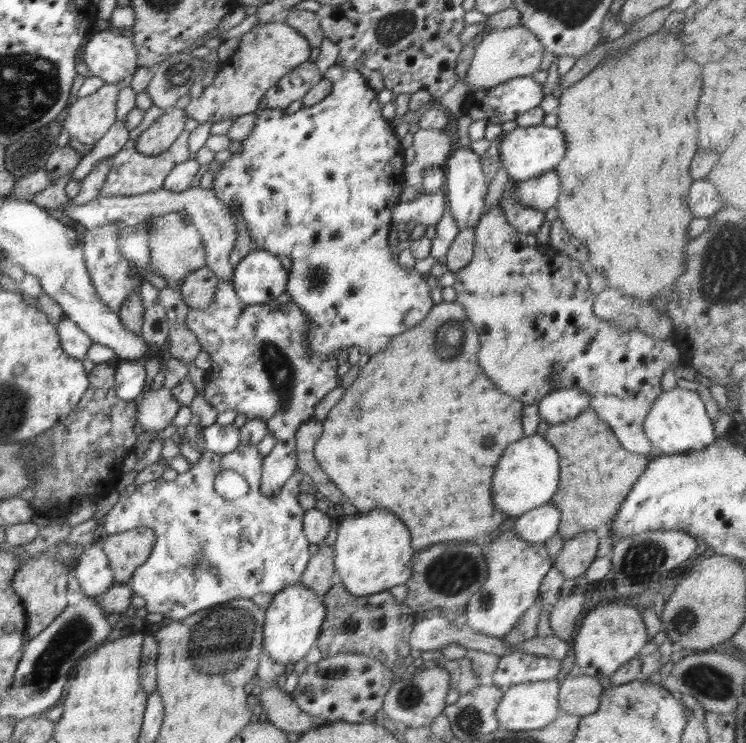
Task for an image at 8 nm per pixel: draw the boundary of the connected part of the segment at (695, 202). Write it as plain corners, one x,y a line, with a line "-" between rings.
698,180
690,186
690,212
696,218
711,217
726,206
725,200
718,194
717,188
709,180

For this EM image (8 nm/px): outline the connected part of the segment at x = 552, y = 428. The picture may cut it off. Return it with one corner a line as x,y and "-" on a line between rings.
590,408
570,421
550,425
543,437
560,457
560,482
549,500
561,512
557,530
560,538
565,541
586,531
602,531
619,513
620,505
650,460
646,454
624,450
608,424

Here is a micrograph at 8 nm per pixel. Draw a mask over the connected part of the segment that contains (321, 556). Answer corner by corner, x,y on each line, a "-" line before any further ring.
322,544
320,550
312,554
299,582
324,596
336,581
334,547

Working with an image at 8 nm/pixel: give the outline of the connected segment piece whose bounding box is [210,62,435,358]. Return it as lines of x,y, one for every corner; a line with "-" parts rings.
338,62
331,66
329,77
332,84
331,93
326,98
320,100
316,104
309,107
302,107
299,111
288,114
285,109
270,107
261,109
256,113
256,120
252,130
242,140
242,150
232,153
228,161
226,161
217,173
213,174
213,181
210,185
214,191
215,197
219,202
223,202
225,206
238,204
240,208
240,216
244,218
250,231
250,238
253,247
264,249
275,254
278,257
282,254
288,256
292,254
292,248
296,244
304,244
304,248
308,250
308,258
300,258
300,262
304,260
306,264
302,266
314,266
314,268
300,268
300,270
289,270
288,284
286,284
286,292
292,297
290,302
302,309
302,313
308,317
307,324
308,345
314,351
314,355
321,358
333,358
339,354
340,349
346,347
349,349
358,346
361,355
374,356
382,350
386,350
390,338
395,338
410,330
412,326
416,326
418,322
422,322
430,310
435,306
432,301
432,290
427,284
426,275
421,274
414,268
402,268
397,263
397,259
388,244
389,230
392,225
391,216
396,204
401,201
401,194
405,178
404,148
400,145
396,135
396,128
392,126
392,122
385,119
382,115
382,107
377,99
377,93
373,90
357,69
340,70
337,66

